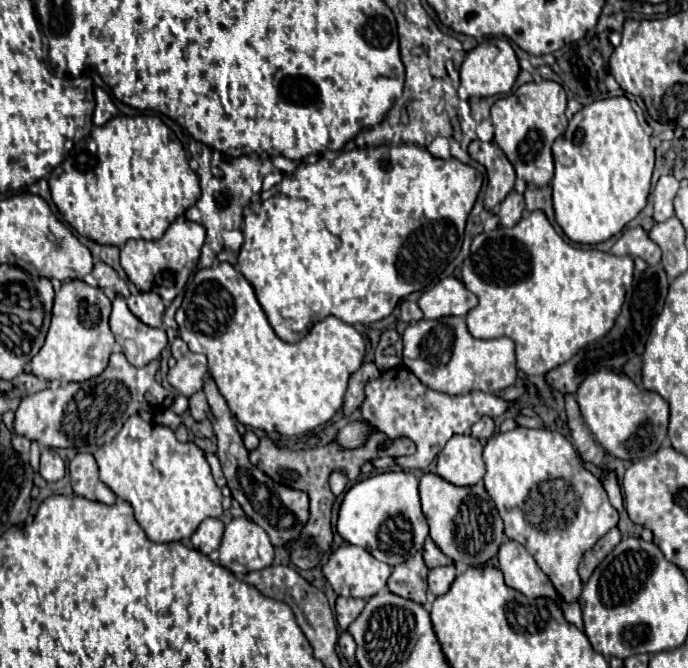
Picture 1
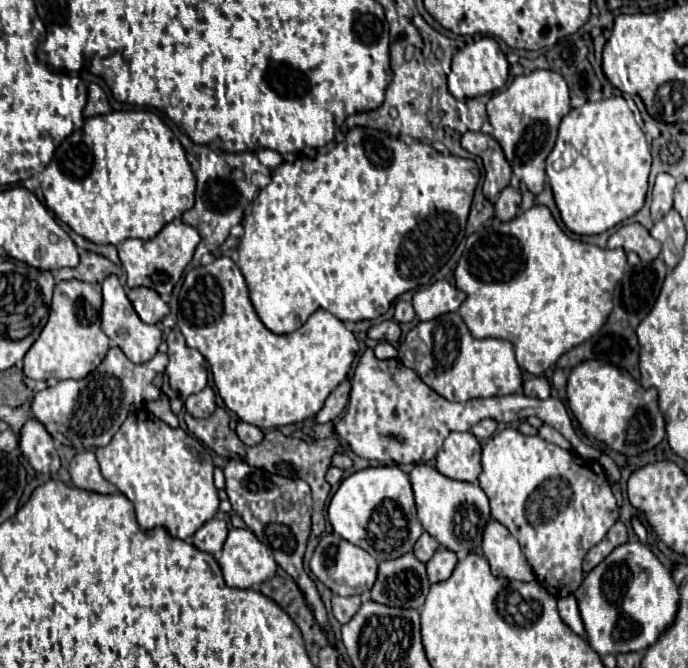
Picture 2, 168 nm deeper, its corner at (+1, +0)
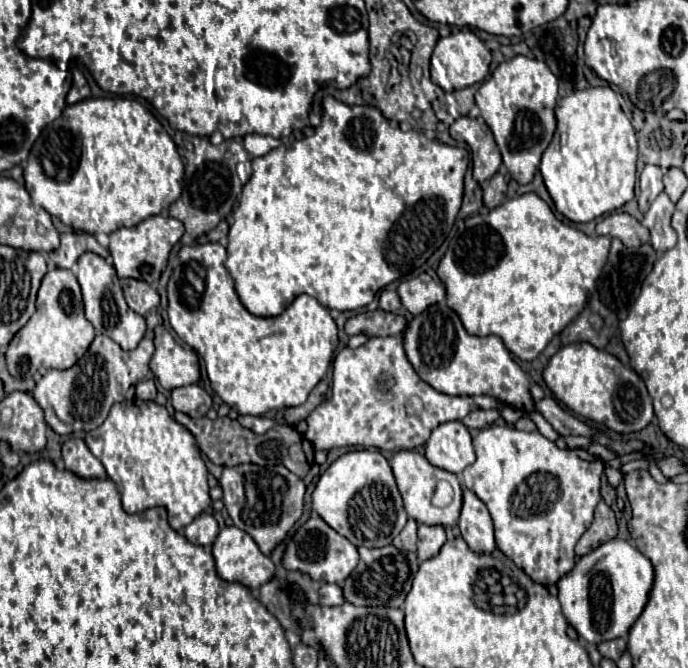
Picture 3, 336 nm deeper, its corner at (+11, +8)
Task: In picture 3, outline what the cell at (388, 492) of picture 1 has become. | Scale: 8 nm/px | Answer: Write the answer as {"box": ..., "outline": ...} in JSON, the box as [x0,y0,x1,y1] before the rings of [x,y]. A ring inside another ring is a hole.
{"box":[311,450,407,548],"outline":[[[353,450],[341,454],[321,476],[311,494],[313,510],[355,546],[381,548],[403,530],[407,514],[389,462],[379,450]]]}

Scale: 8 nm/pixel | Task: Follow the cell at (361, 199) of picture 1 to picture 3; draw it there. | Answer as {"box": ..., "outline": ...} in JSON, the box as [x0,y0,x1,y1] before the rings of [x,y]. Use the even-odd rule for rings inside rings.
{"box":[225,96,469,316],"outline":[[[323,96],[321,106],[323,106],[321,124],[315,128],[313,136],[307,136],[291,146],[279,146],[279,148],[271,150],[269,154],[251,160],[253,174],[251,174],[249,182],[243,186],[239,206],[233,212],[233,224],[229,228],[229,244],[227,244],[229,258],[225,262],[225,268],[229,270],[229,274],[235,282],[239,300],[255,316],[277,316],[299,294],[309,294],[309,296],[317,298],[317,302],[321,306],[335,308],[335,310],[357,310],[357,308],[367,306],[383,286],[391,284],[397,278],[411,276],[417,268],[421,268],[427,262],[427,258],[443,244],[443,240],[449,234],[449,230],[453,228],[455,216],[461,208],[463,176],[465,176],[465,170],[469,164],[467,150],[443,144],[439,140],[429,140],[419,130],[391,128],[387,118],[375,106],[367,106],[367,104],[349,106],[345,102],[335,100],[333,96]]]}

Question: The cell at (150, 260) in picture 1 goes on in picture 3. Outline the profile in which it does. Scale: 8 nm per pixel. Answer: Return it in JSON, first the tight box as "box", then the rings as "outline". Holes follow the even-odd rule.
{"box":[109,216,185,284],"outline":[[[149,216],[147,220],[139,222],[131,228],[119,228],[109,234],[109,252],[113,256],[113,264],[117,268],[119,278],[137,278],[145,280],[149,284],[157,282],[161,272],[167,266],[167,258],[171,248],[177,244],[177,240],[183,236],[185,228],[179,220],[171,216]]]}

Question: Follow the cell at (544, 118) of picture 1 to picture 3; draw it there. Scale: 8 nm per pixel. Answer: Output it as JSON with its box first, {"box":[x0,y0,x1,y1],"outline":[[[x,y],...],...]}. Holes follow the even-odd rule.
{"box":[475,54,557,184],"outline":[[[521,54],[501,62],[475,94],[475,104],[481,110],[481,118],[491,128],[501,150],[503,166],[519,184],[529,184],[533,180],[541,156],[553,138],[557,126],[555,102],[557,78],[553,72],[545,66],[545,62],[535,58],[531,60]]]}

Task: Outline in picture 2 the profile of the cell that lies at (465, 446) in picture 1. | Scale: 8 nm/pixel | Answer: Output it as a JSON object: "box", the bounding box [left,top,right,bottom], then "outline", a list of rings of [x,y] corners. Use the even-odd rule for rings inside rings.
{"box":[437,432,481,482],"outline":[[[451,432],[437,454],[437,470],[453,480],[475,482],[481,474],[481,444],[471,432]]]}

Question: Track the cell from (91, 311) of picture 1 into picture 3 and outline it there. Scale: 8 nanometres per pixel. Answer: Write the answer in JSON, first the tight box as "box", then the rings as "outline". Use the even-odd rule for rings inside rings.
{"box":[5,268,95,378],"outline":[[[55,268],[45,274],[37,294],[37,310],[29,322],[13,336],[5,352],[7,370],[13,378],[33,376],[39,368],[71,368],[89,348],[95,332],[83,314],[81,288],[71,270]]]}

